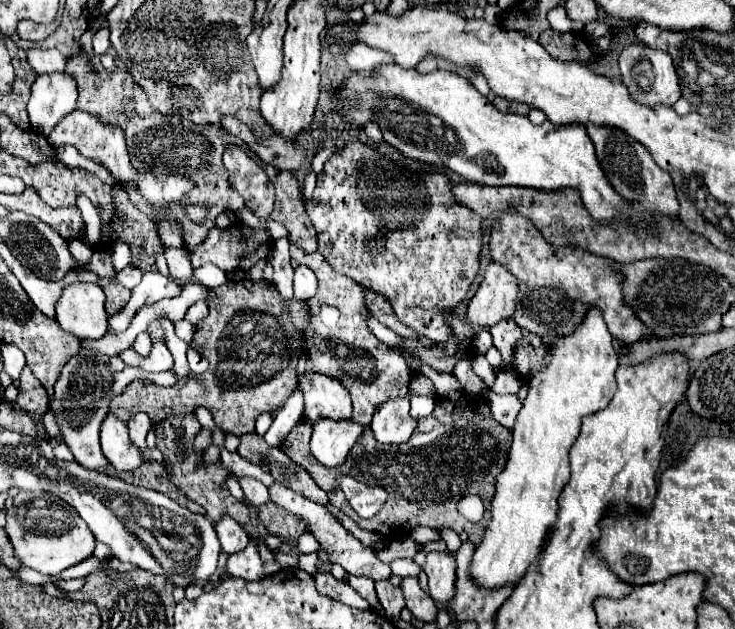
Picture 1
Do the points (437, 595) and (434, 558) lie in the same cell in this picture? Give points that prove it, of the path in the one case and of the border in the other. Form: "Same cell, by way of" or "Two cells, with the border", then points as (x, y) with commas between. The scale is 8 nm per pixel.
Same cell, by way of (441, 591), (439, 575)

